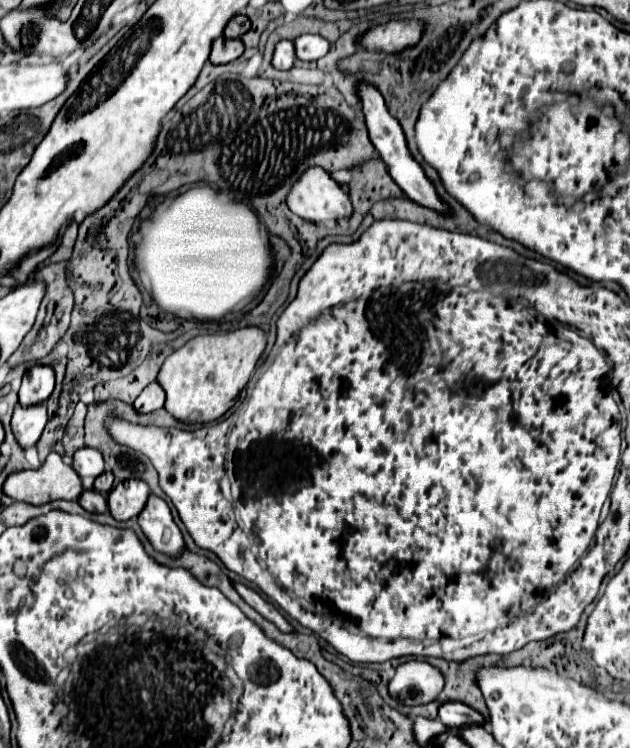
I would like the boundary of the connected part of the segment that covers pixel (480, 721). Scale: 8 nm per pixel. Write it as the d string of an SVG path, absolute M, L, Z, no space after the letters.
M446 702L440 706L440 720L448 730L462 730L466 726L484 726L486 718L478 712L472 710L470 706L462 702Z

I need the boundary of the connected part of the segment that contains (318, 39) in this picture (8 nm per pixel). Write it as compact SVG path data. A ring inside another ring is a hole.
M302 34L294 40L296 58L300 60L318 60L328 52L328 48L330 48L328 40L316 34Z

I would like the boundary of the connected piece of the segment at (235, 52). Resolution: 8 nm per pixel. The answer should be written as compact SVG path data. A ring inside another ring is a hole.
M216 38L212 42L212 52L210 52L210 62L212 64L228 64L236 60L244 52L242 40L230 40L230 38Z

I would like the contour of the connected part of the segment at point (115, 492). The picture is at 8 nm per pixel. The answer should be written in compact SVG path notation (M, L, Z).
M124 480L118 486L114 486L112 492L108 494L110 514L118 522L136 518L144 510L148 496L150 496L148 484L144 484L142 480Z

